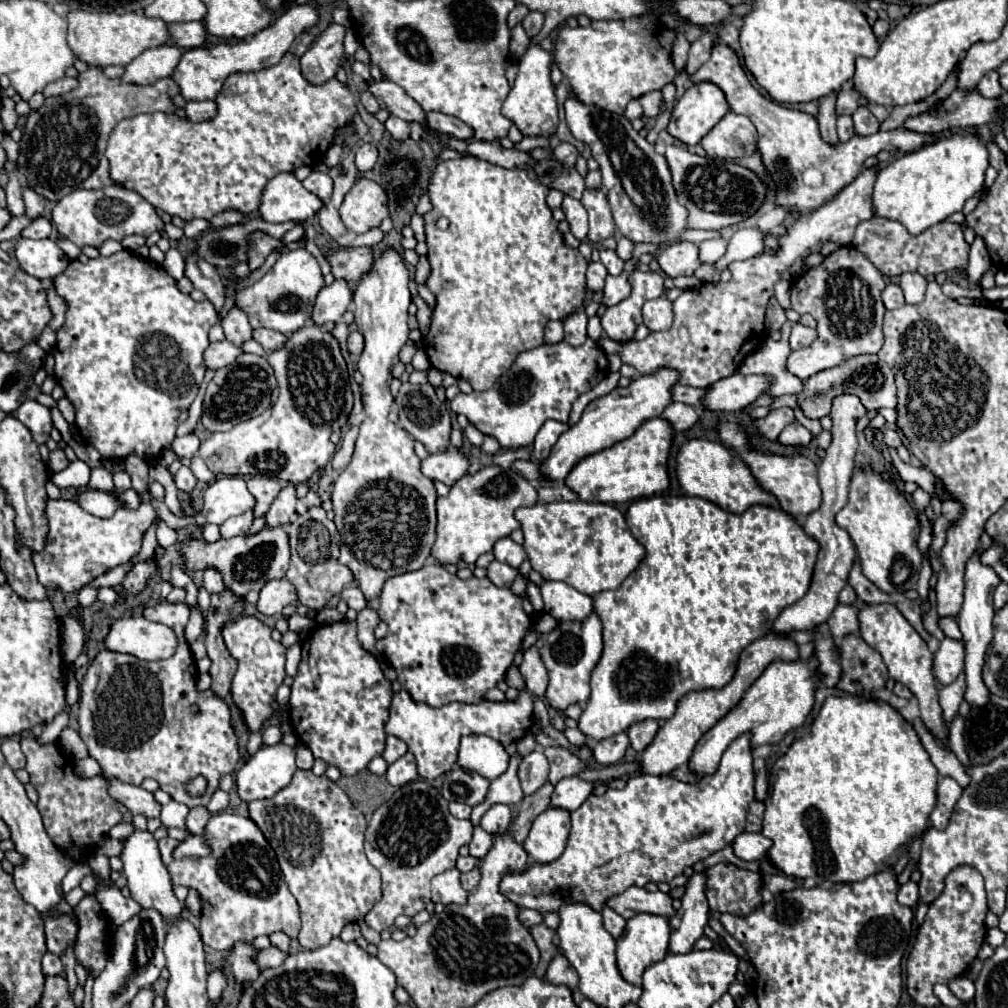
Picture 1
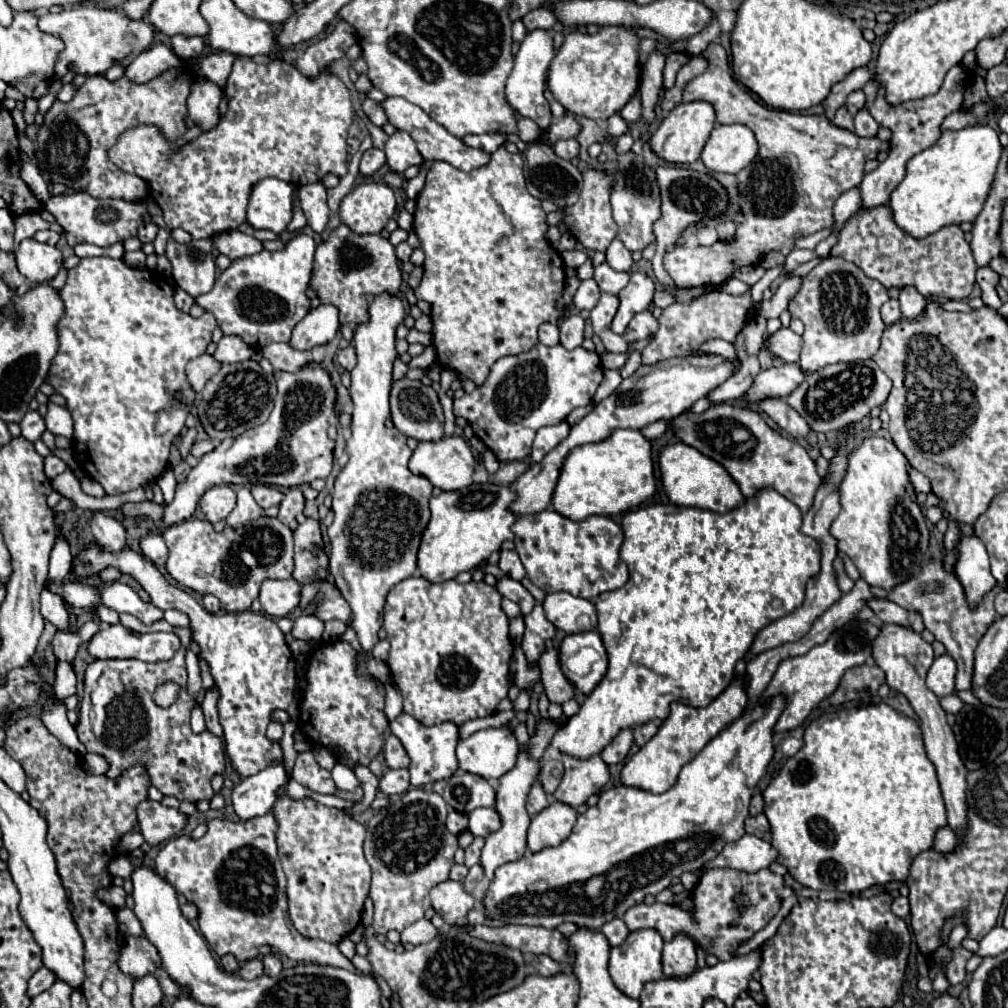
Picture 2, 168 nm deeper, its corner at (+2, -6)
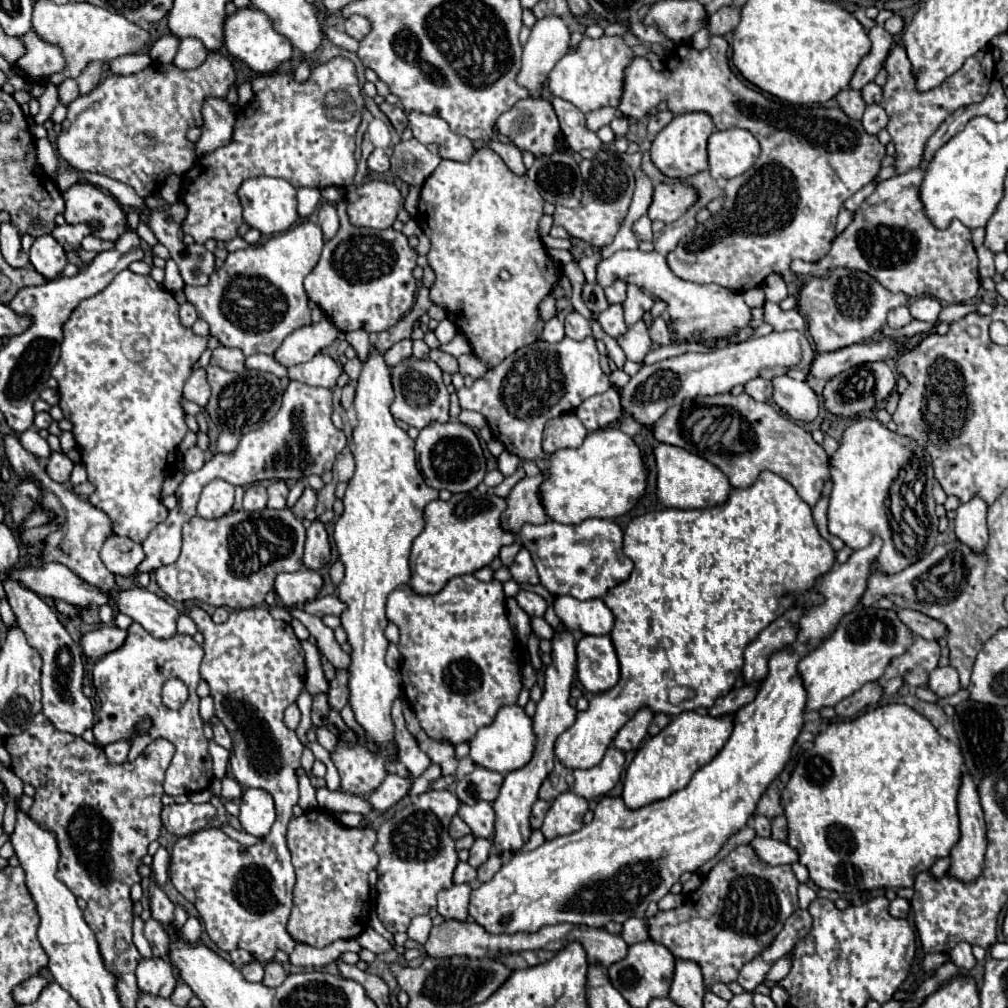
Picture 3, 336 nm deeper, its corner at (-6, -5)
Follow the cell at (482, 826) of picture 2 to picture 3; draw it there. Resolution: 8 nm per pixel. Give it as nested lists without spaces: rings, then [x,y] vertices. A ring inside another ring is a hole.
[[[479,801],[475,805],[461,803],[459,817],[469,825],[475,837],[491,837],[495,831],[495,811],[487,801]]]

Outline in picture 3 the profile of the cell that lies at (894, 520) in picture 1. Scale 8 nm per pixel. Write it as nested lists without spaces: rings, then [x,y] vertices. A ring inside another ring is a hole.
[[[859,417],[849,427],[845,427],[839,441],[839,449],[829,459],[829,471],[833,483],[827,509],[831,535],[839,537],[851,549],[865,547],[871,543],[873,535],[879,535],[883,539],[883,549],[879,553],[875,569],[881,573],[899,573],[907,565],[919,561],[923,555],[931,553],[939,535],[939,517],[935,515],[935,501],[931,493],[931,483],[935,481],[935,477],[931,455],[925,449],[921,449],[917,441],[889,431],[877,419]]]

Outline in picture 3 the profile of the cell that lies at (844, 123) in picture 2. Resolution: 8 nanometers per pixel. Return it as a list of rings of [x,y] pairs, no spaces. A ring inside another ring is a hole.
[[[843,89],[843,91],[839,91],[837,95],[835,95],[835,99],[837,99],[837,103],[839,103],[839,107],[851,117],[851,119],[861,119],[861,115],[863,115],[863,111],[865,111],[865,101],[863,101],[863,97],[861,97],[861,91],[857,91],[857,89]]]

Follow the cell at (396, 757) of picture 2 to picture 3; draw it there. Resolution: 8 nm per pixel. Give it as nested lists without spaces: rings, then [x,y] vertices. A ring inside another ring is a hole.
[[[397,697],[393,701],[393,723],[395,723],[395,739],[399,745],[399,761],[409,769],[413,777],[419,777],[429,765],[429,757],[419,749],[417,739],[407,731],[405,719],[403,719],[403,697]]]

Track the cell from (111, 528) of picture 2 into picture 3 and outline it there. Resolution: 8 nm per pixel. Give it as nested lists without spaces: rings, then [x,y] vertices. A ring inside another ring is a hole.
[[[113,535],[105,541],[101,549],[101,559],[111,573],[121,577],[133,577],[135,569],[145,559],[145,553],[141,545],[131,541],[129,537]]]

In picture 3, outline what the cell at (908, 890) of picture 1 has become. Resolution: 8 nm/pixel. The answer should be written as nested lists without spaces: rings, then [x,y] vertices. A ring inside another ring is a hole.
[[[895,897],[891,903],[889,903],[889,913],[897,919],[905,919],[907,913],[909,913],[909,901],[907,899],[901,899],[901,897]]]

